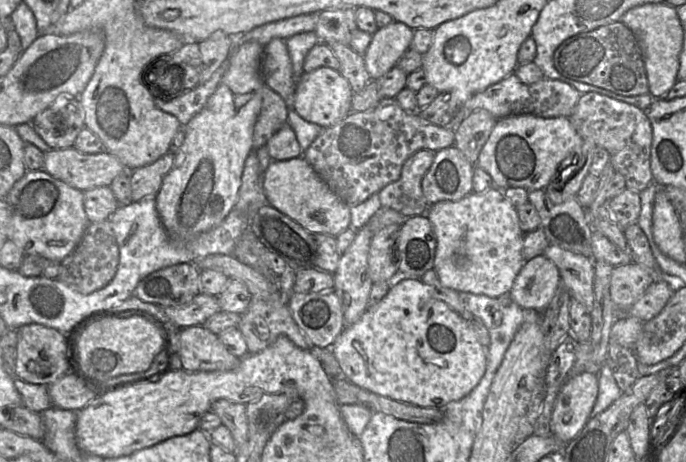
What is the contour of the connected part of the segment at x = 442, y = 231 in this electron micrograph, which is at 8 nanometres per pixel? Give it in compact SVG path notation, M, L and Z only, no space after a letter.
M498 188L482 193L471 192L459 201L440 201L428 204L425 214L436 238L433 269L442 286L456 292L497 298L509 295L516 276L525 264L522 256L525 233L520 228L517 209Z

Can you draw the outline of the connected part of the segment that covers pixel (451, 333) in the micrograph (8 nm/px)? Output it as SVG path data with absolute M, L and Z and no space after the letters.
M420 279L392 283L384 298L366 308L360 319L342 330L331 346L344 377L374 394L419 407L443 408L467 396L480 382L487 367L486 349L467 322L437 299Z

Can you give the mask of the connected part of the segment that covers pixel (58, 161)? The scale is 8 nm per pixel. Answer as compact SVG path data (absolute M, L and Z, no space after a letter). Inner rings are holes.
M73 147L46 152L43 170L82 192L110 186L116 176L128 171L109 152L86 154Z

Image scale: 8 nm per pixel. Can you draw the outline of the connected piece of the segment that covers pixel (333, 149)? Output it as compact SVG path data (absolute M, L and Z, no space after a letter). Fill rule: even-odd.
M383 98L374 108L350 113L334 126L323 129L302 154L318 176L349 207L367 200L396 181L405 161L420 150L438 152L454 146L455 130L425 120L419 111L407 112L395 98Z

